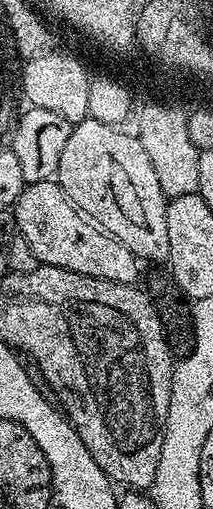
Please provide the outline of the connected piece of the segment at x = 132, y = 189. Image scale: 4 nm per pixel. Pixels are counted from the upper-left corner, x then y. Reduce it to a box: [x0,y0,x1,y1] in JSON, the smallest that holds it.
[56,117,169,263]

